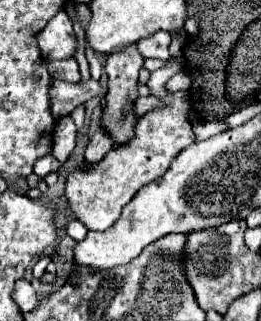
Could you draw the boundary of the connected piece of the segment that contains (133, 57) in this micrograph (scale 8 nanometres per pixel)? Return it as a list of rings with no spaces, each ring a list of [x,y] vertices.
[[[136,44],[126,46],[120,52],[114,52],[106,60],[106,74],[108,74],[108,92],[106,92],[106,106],[102,108],[100,126],[114,138],[112,146],[122,146],[126,138],[134,136],[134,126],[138,122],[138,116],[134,114],[134,98],[138,98],[138,72],[142,68],[144,58],[140,56]]]

